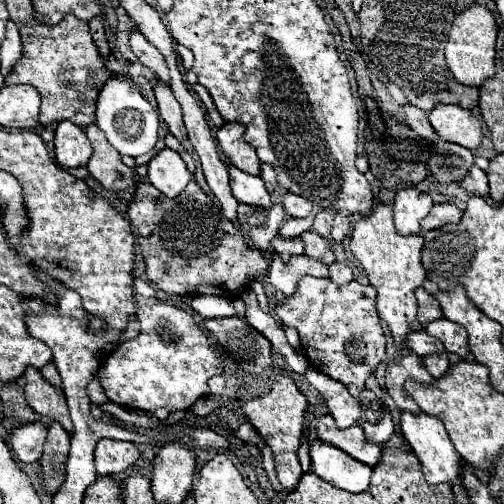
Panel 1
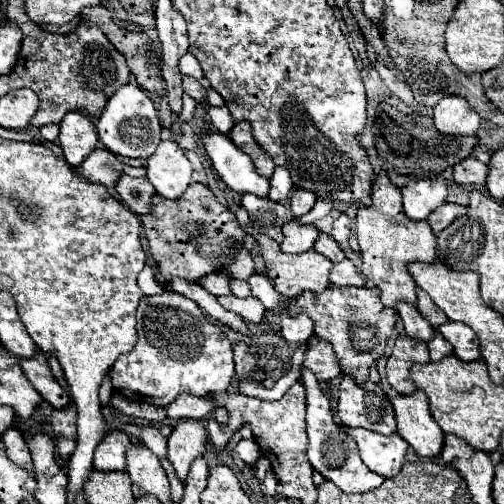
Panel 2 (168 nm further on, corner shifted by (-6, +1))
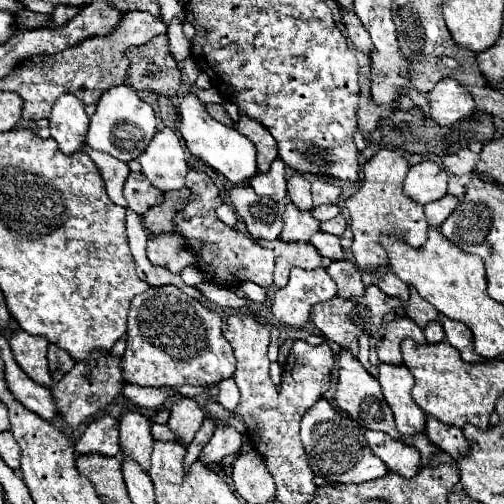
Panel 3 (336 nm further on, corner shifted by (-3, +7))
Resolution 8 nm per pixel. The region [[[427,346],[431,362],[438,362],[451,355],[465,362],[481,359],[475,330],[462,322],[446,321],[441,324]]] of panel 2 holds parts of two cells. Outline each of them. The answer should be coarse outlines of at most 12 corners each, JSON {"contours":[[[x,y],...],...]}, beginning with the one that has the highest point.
{"contours":[[[446,321],[437,332],[465,362],[481,359],[475,330]],[[437,330],[427,342],[431,362],[453,355],[452,345]]]}

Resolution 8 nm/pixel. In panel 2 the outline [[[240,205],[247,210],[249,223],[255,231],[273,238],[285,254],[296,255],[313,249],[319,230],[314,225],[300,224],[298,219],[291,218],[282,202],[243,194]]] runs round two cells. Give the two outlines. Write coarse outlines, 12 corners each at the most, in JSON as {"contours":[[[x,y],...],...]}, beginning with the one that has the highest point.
{"contours":[[[243,194],[255,231],[281,245],[282,225],[291,218],[282,202]],[[290,218],[282,225],[285,254],[312,250],[319,236],[314,225]]]}

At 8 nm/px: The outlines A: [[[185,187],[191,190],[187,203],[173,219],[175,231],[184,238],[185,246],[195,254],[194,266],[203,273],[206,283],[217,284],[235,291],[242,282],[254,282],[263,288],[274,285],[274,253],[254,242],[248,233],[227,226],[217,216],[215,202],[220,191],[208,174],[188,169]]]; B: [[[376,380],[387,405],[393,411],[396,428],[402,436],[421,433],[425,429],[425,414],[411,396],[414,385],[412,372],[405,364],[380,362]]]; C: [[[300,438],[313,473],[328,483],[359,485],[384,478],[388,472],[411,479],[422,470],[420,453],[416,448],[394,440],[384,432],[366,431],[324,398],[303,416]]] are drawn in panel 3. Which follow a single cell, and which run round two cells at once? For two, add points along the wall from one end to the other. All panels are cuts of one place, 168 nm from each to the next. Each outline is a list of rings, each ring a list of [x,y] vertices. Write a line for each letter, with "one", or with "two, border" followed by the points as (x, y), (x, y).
A: one
B: one
C: two, border (366, 431), (364, 438), (368, 447), (390, 471)

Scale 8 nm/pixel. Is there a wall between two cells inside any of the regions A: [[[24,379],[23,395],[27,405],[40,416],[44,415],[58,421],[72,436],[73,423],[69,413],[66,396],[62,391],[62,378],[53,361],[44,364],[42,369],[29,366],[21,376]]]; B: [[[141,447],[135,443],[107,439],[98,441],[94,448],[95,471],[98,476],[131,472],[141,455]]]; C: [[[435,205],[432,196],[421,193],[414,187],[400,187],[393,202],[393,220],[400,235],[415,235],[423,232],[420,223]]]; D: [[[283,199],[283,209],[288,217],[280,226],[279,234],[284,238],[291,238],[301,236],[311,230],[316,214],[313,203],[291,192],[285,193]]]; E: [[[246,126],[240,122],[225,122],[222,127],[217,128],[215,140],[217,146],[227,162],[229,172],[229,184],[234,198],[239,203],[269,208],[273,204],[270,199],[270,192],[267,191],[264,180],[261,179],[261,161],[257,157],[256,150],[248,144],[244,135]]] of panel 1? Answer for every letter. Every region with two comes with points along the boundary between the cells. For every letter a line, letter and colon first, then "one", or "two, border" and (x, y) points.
A: two, border (39, 370), (49, 382), (60, 388)
B: one
C: one
D: two, border (314, 211), (304, 217), (288, 217)
E: two, border (227, 162), (233, 163), (241, 170), (252, 175), (259, 176)

